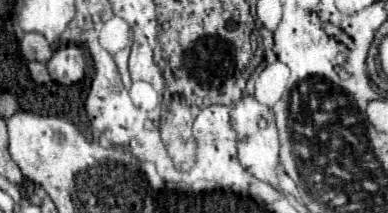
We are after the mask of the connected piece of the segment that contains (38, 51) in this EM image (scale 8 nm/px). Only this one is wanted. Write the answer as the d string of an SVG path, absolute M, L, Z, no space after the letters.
M26 34L22 38L20 50L22 50L22 56L26 60L38 60L38 62L48 62L52 58L52 54L54 54L48 40L44 36L40 36L40 34Z

